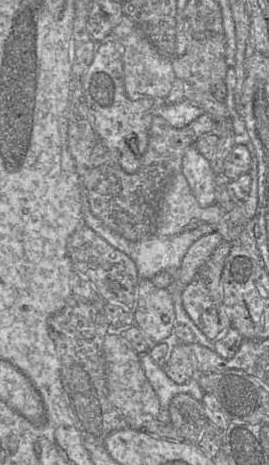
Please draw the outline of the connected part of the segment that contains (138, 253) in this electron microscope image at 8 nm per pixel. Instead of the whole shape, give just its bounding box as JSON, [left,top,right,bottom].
[83,193,216,279]

